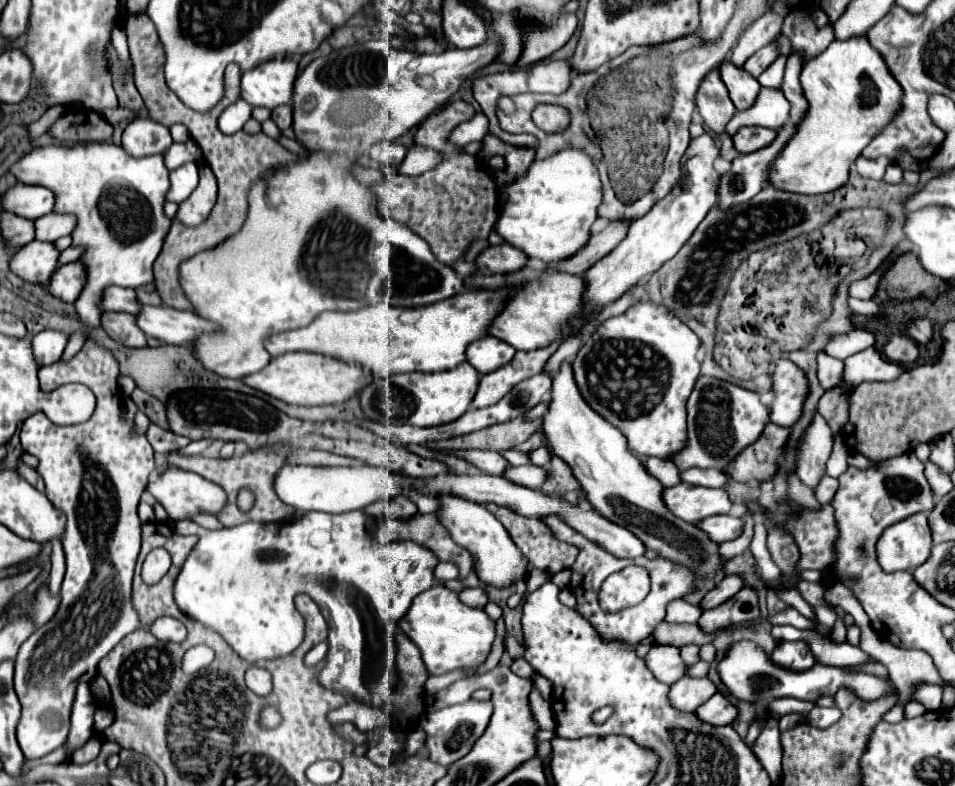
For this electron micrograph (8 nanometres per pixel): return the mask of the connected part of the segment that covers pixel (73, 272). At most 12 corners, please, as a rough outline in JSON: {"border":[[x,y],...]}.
{"border":[[80,261],[60,265],[46,289],[74,303],[86,269]]}

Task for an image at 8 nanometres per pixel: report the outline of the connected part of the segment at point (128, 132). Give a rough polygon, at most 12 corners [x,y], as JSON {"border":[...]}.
{"border":[[138,117],[126,125],[122,145],[132,157],[164,153],[168,127]]}

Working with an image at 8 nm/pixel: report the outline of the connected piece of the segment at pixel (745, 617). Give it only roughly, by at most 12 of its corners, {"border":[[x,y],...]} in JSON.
{"border":[[742,587],[720,607],[704,611],[704,633],[756,619],[756,591]]}

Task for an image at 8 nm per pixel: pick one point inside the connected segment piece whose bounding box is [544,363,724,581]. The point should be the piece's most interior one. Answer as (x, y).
(616, 483)

